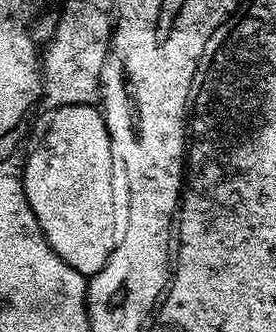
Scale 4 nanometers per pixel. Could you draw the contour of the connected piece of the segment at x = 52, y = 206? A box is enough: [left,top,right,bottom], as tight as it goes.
[22,104,130,278]

